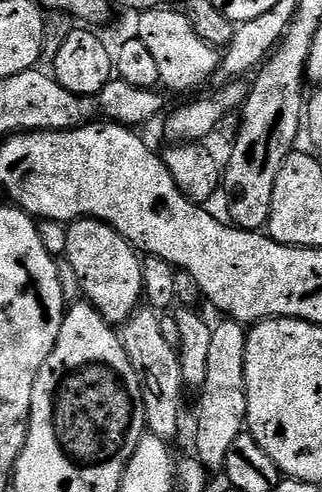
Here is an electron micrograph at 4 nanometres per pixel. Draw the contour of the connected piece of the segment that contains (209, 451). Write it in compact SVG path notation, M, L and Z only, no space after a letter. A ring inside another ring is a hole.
M219 320L215 322L209 340L209 360L205 367L205 384L198 391L199 398L199 423L195 426L195 450L197 460L203 465L204 470L214 472L222 471L227 465L229 448L237 436L245 432L247 425L247 389L245 388L245 344L247 343L248 327L242 322Z

